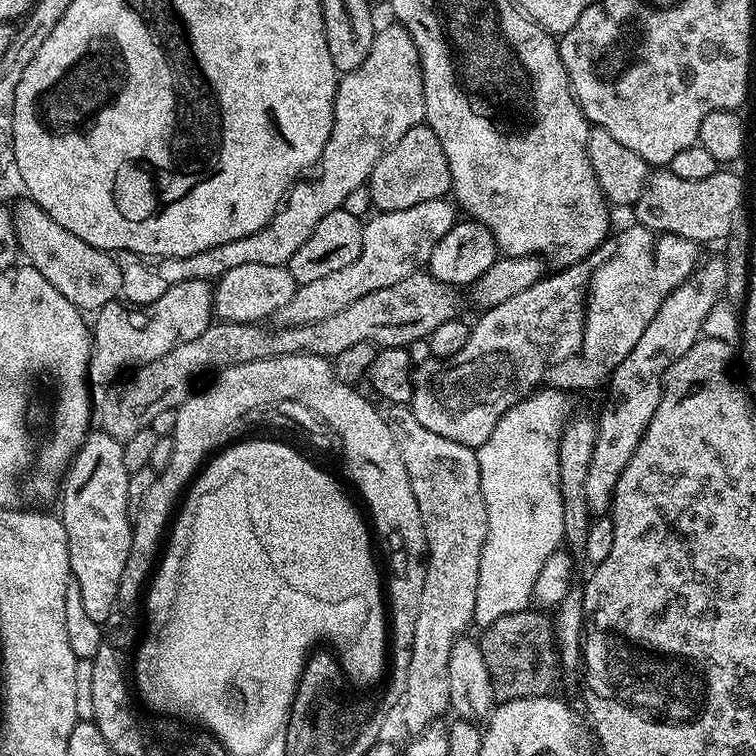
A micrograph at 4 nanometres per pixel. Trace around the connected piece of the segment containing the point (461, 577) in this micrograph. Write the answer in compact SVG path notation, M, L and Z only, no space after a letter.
M393 404L387 410L389 412L386 412L386 419L394 434L394 442L398 442L402 462L406 462L406 474L410 474L410 490L414 490L414 498L422 514L428 543L426 586L422 586L422 606L418 606L418 622L414 625L410 670L406 670L406 690L402 707L399 709L405 726L410 730L409 733L415 734L427 728L429 724L439 721L444 711L446 713L449 711L451 698L447 671L450 652L456 640L468 632L468 624L473 623L474 598L478 598L478 566L482 558L482 546L486 542L488 519L475 451L458 442L450 442L450 438L442 438L442 434L434 434L434 430L426 430L426 426L422 426L422 422L414 418L409 405Z

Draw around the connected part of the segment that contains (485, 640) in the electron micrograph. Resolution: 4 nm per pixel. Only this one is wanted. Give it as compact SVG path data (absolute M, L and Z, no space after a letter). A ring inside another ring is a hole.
M532 611L506 614L479 633L478 643L497 701L547 696L557 691L556 679L562 673L562 665L556 647L554 620L547 611Z

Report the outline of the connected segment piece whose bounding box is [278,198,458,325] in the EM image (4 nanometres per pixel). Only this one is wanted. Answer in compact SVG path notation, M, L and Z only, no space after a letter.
M448 198L418 202L418 206L406 206L406 210L377 211L376 217L364 224L362 254L358 254L358 258L342 270L333 270L315 282L299 285L294 298L290 298L290 302L286 302L278 313L279 323L320 322L322 318L330 318L330 314L338 314L338 310L346 310L350 302L358 302L358 298L374 290L394 286L394 282L402 282L402 278L411 272L421 271L427 265L430 254L434 254L436 243L446 238L448 231L458 223L456 212L457 205Z

